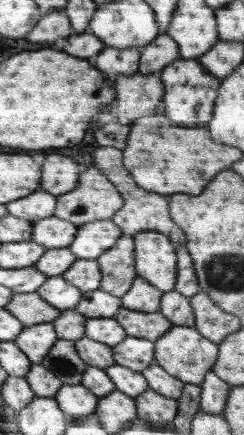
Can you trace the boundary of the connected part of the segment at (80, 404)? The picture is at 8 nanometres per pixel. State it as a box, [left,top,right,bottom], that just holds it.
[54,383,100,418]

